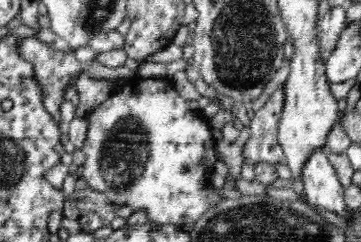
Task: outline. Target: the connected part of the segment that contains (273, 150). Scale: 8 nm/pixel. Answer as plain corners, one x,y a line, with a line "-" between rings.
284,90
272,92
265,105
254,113
250,123
250,136
242,148
242,156
246,164
264,162
274,165
282,164
285,160
277,134
279,120
282,114

